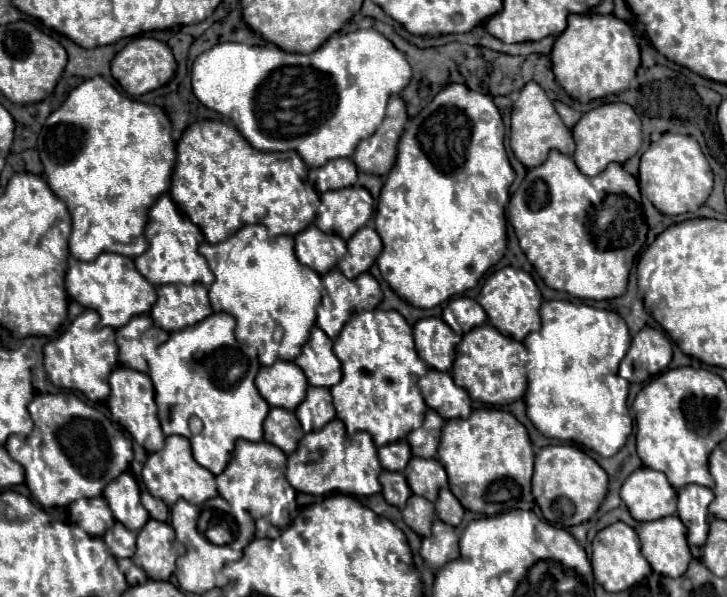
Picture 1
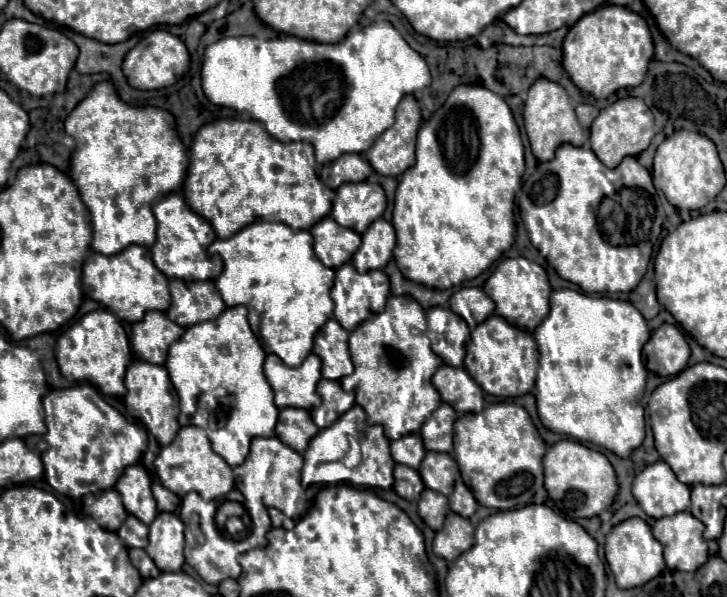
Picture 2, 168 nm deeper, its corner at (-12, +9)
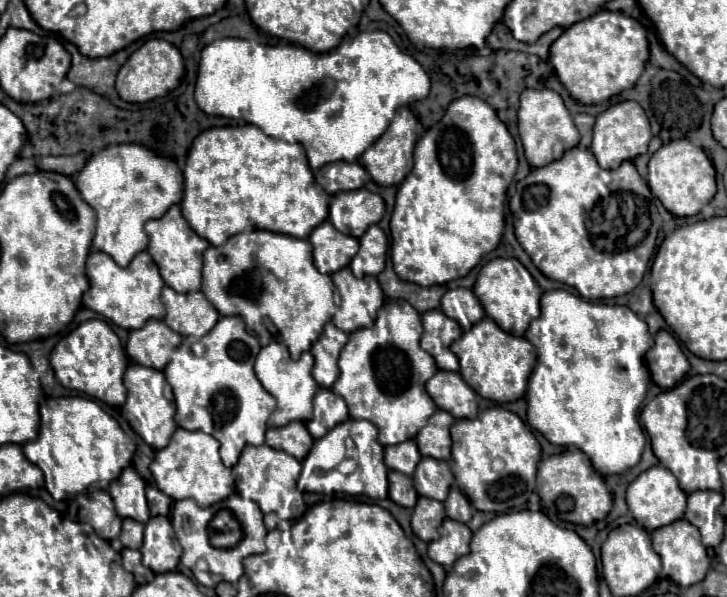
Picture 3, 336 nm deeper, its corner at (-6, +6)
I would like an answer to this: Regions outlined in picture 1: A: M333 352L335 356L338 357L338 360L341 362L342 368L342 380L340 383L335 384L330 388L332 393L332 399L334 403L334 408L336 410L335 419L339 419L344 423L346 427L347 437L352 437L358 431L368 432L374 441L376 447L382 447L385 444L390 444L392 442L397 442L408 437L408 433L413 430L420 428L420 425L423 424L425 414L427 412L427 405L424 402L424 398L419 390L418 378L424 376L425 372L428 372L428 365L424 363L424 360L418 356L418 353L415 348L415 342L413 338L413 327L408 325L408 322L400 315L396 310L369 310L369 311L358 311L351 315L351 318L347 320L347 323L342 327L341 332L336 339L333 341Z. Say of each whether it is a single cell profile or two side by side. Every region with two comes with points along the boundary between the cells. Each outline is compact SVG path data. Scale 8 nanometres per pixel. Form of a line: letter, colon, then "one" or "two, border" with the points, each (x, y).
A: one

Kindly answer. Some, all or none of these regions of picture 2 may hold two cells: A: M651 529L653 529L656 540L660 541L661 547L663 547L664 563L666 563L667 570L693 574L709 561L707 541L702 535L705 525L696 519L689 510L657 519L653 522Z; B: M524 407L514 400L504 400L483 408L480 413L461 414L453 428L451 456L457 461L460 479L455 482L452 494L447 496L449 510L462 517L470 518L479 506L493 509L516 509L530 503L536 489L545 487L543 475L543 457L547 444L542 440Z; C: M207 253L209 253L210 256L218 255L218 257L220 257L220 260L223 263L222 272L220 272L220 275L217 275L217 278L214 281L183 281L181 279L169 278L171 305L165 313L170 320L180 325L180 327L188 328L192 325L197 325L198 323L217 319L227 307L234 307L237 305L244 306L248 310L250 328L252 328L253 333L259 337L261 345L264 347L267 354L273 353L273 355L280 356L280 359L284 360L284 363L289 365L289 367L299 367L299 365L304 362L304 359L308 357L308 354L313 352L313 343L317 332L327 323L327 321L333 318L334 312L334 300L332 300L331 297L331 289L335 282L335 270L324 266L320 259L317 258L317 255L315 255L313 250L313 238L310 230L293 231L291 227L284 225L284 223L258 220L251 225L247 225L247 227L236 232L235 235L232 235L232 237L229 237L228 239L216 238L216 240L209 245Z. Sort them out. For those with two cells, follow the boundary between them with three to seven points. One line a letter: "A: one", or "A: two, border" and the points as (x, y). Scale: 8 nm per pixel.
A: one
B: two, border (460, 478), (474, 495), (479, 505)
C: two, border (214, 281), (215, 288), (227, 306)

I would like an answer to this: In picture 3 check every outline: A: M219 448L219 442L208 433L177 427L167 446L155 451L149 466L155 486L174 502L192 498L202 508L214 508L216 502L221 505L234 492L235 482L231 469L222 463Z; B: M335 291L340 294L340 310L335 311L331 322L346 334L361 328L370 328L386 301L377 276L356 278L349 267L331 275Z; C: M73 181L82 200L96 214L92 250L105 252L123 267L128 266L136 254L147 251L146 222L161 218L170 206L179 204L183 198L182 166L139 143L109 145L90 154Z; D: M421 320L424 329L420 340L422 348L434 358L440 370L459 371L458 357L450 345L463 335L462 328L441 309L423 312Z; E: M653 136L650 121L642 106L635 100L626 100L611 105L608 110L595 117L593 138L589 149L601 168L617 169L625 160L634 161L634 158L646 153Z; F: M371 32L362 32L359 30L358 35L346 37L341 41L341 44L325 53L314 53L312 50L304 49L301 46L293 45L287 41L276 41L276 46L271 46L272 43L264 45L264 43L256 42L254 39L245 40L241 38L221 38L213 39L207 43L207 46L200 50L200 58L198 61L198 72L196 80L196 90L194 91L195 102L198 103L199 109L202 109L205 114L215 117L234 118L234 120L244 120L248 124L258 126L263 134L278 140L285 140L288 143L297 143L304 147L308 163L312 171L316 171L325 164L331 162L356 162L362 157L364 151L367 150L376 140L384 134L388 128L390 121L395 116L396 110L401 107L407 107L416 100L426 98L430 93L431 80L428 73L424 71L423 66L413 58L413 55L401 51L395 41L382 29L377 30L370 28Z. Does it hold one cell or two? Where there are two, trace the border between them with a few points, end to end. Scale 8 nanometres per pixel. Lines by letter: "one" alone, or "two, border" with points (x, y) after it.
A: one
B: one
C: one
D: one
E: one
F: one

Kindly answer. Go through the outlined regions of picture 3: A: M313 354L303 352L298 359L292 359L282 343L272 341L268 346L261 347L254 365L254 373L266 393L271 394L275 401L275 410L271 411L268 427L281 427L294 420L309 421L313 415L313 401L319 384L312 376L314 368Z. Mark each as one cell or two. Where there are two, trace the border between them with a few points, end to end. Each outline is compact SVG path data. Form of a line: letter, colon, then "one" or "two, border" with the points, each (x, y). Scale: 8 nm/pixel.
A: one

